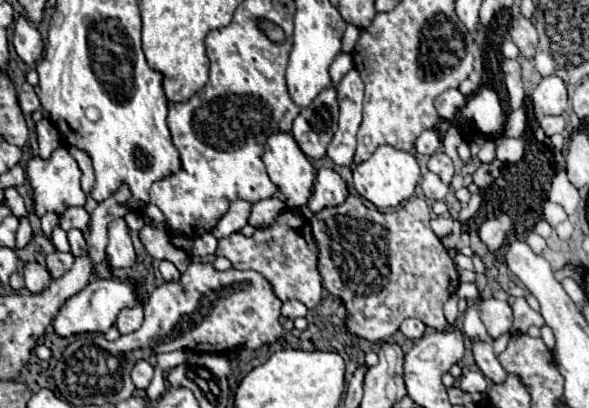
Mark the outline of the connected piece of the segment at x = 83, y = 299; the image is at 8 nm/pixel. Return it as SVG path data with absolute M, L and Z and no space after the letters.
M92 278L86 288L82 288L78 294L70 296L62 304L62 308L54 316L54 332L60 338L68 338L72 334L82 334L82 332L108 332L108 328L114 326L118 312L122 308L132 308L136 304L134 286L136 286L136 280Z

